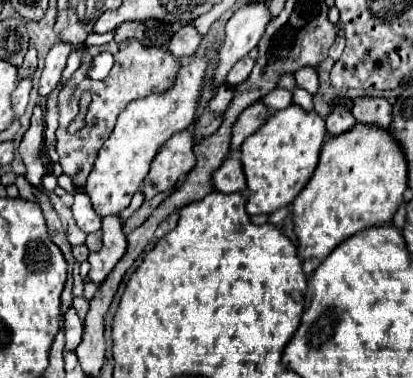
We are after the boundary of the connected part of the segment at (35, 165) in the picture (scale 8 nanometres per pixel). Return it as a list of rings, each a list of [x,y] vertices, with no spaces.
[[[36,106],[31,117],[31,127],[29,131],[23,135],[23,141],[19,145],[19,155],[27,167],[25,179],[33,185],[33,187],[41,187],[41,177],[45,175],[45,163],[43,163],[43,139],[45,133],[45,119],[43,109]]]

